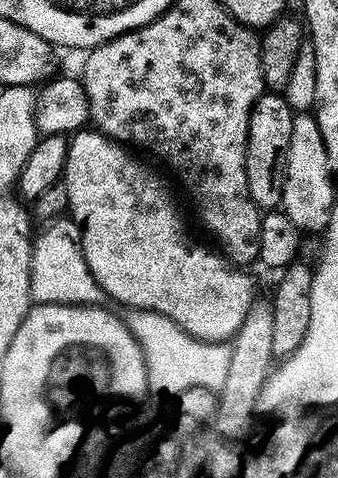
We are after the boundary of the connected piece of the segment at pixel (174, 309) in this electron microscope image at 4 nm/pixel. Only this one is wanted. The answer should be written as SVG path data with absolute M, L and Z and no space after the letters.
M96 128L82 129L72 135L69 144L63 185L67 188L68 213L79 227L81 251L91 276L95 276L107 298L122 302L125 308L159 312L192 338L228 343L243 324L243 316L253 307L252 276L245 274L249 272L242 267L234 266L216 249L189 243L172 192L165 187L164 180L132 152Z

